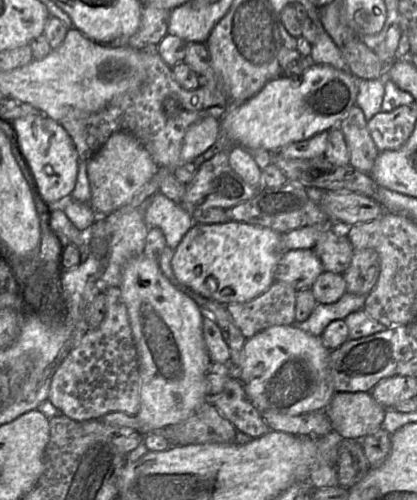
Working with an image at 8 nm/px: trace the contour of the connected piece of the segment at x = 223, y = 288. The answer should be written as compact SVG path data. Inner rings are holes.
M234 220L196 223L175 249L171 268L177 282L193 293L224 305L244 303L269 289L277 264L286 251L282 234L270 228Z

